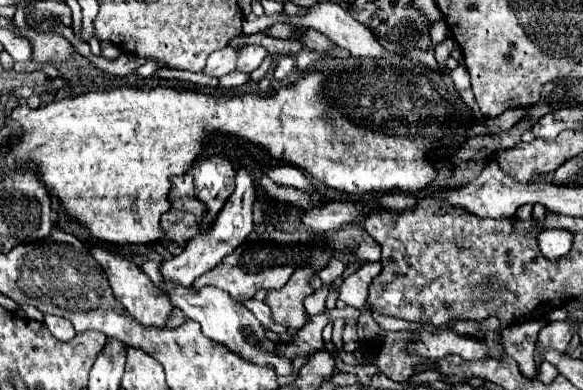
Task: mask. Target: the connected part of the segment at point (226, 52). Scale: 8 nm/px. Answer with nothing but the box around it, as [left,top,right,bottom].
[204,46,238,78]

